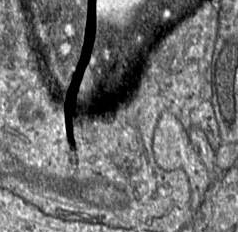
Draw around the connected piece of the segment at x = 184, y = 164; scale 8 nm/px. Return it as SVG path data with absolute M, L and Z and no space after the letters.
M164 111L153 133L153 152L156 163L166 171L182 169L188 176L191 189L191 210L196 212L205 198L206 191L212 185L210 174L194 149L187 130L181 122L170 112Z

